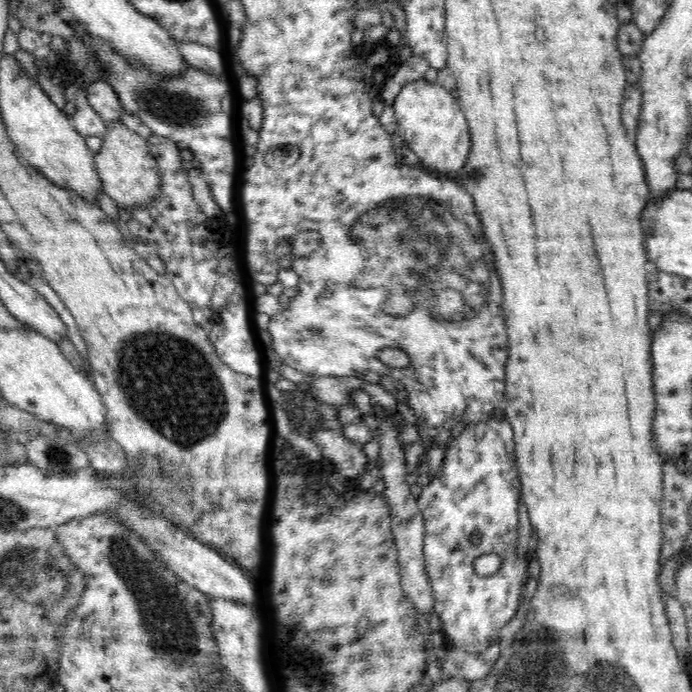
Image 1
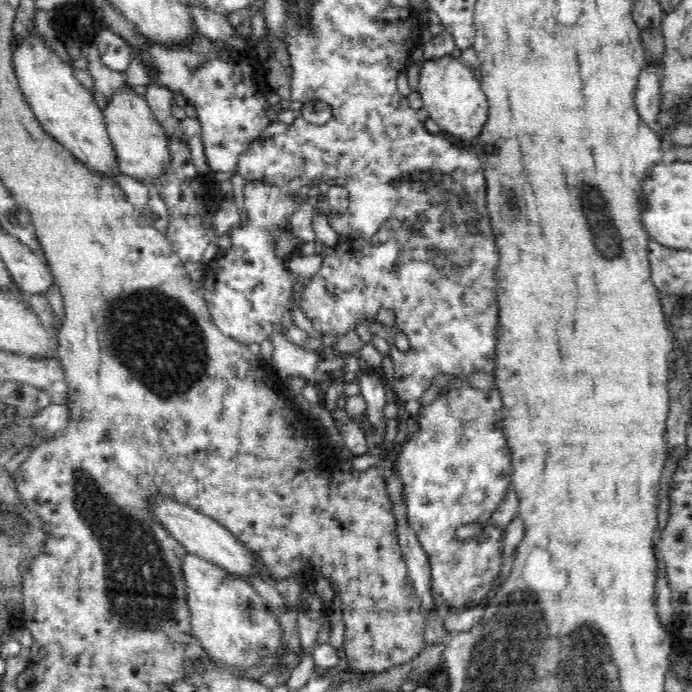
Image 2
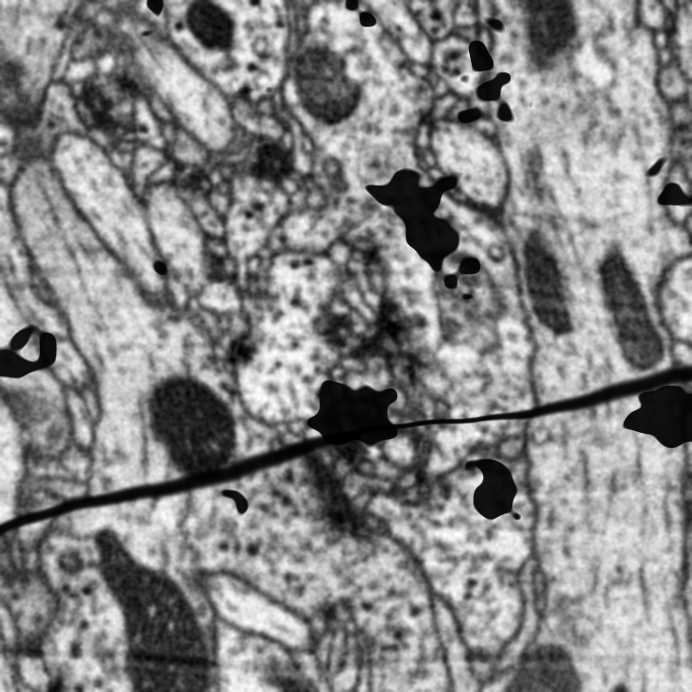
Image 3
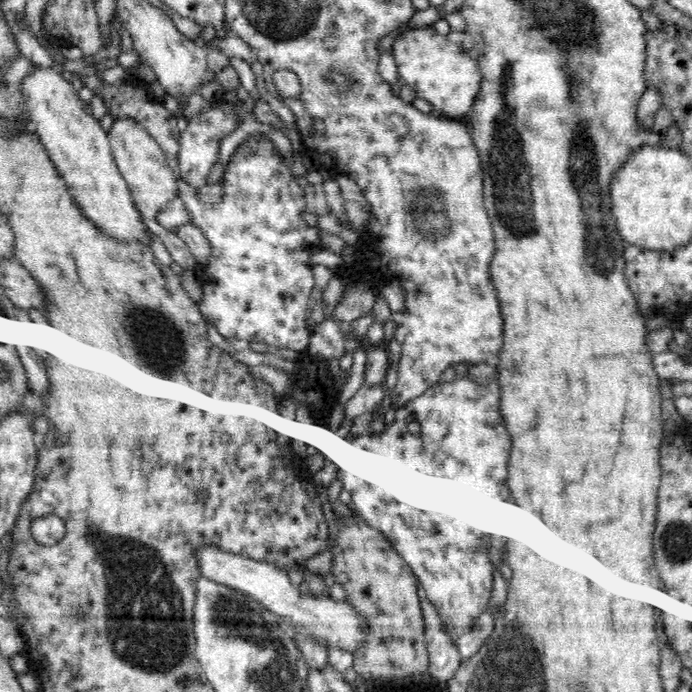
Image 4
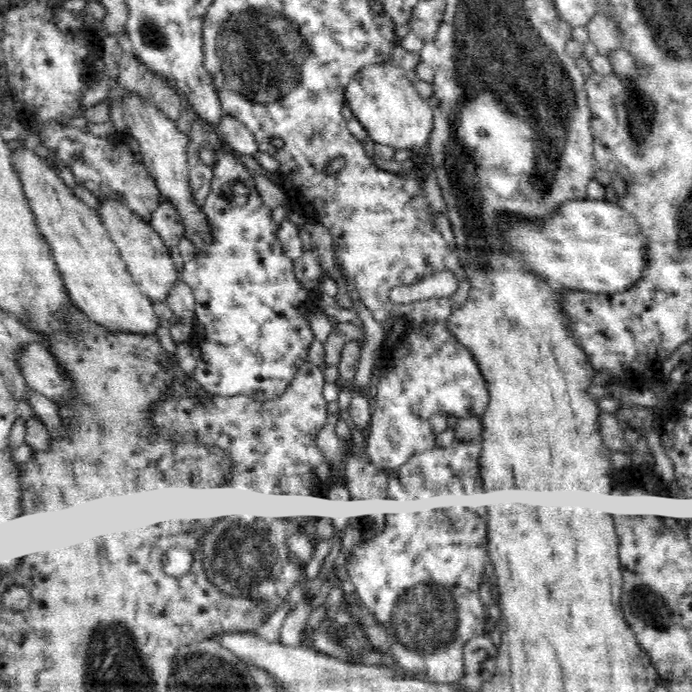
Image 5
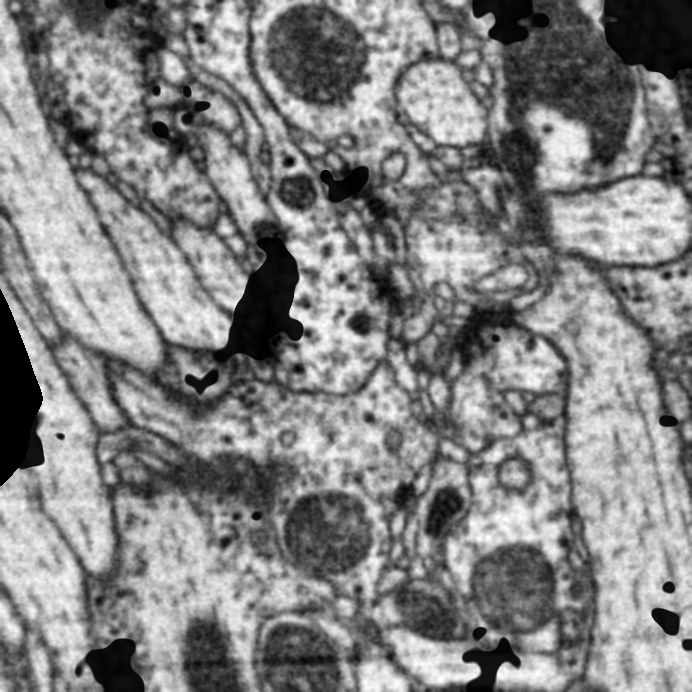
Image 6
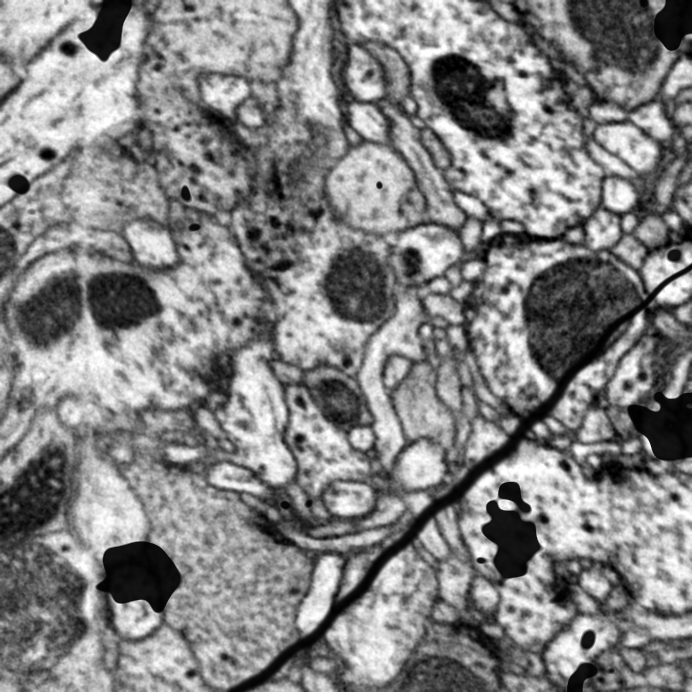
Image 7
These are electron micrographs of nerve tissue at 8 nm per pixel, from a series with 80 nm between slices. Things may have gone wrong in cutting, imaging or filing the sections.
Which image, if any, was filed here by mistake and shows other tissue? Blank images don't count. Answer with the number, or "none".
7

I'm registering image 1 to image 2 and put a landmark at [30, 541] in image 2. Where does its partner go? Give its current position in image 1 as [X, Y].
[57, 591]

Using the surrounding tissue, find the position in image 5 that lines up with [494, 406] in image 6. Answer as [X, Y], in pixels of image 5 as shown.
[417, 418]

